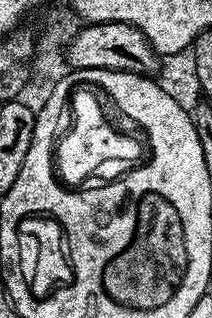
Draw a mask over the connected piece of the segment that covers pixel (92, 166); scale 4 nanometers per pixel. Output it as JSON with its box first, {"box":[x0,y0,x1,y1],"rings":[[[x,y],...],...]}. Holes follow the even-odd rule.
{"box":[60,83,142,181],"rings":[[[90,83],[90,95],[88,93],[78,93],[74,97],[74,113],[84,113],[82,123],[84,131],[80,131],[80,123],[76,129],[68,135],[68,139],[60,147],[60,155],[70,155],[71,153],[88,153],[85,157],[80,157],[77,161],[63,162],[62,168],[68,181],[82,181],[86,177],[92,177],[100,171],[101,167],[106,167],[109,163],[120,161],[120,163],[130,163],[134,166],[134,159],[142,159],[142,139],[124,139],[122,133],[112,133],[120,123],[120,108],[113,97],[108,97],[108,93],[100,93],[100,89],[92,89]],[[96,105],[100,111],[100,125],[96,123]]]}

